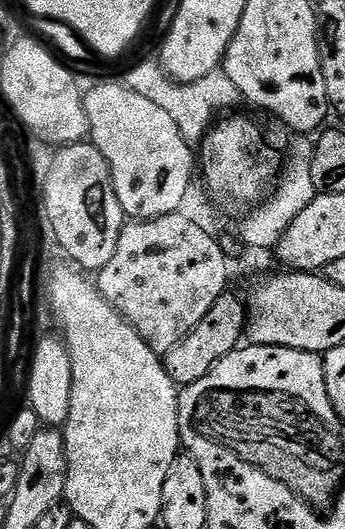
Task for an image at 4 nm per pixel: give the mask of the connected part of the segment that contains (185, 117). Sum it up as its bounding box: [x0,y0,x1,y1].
[125,59,241,146]

